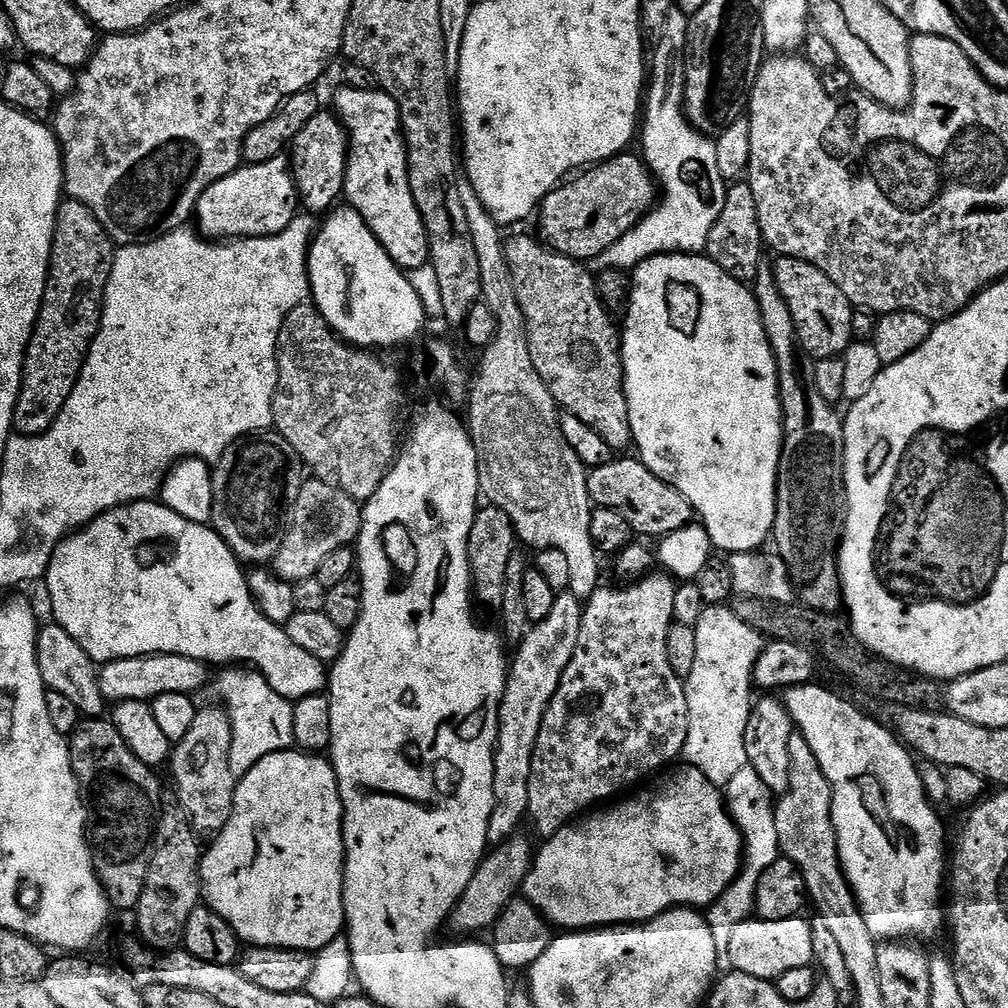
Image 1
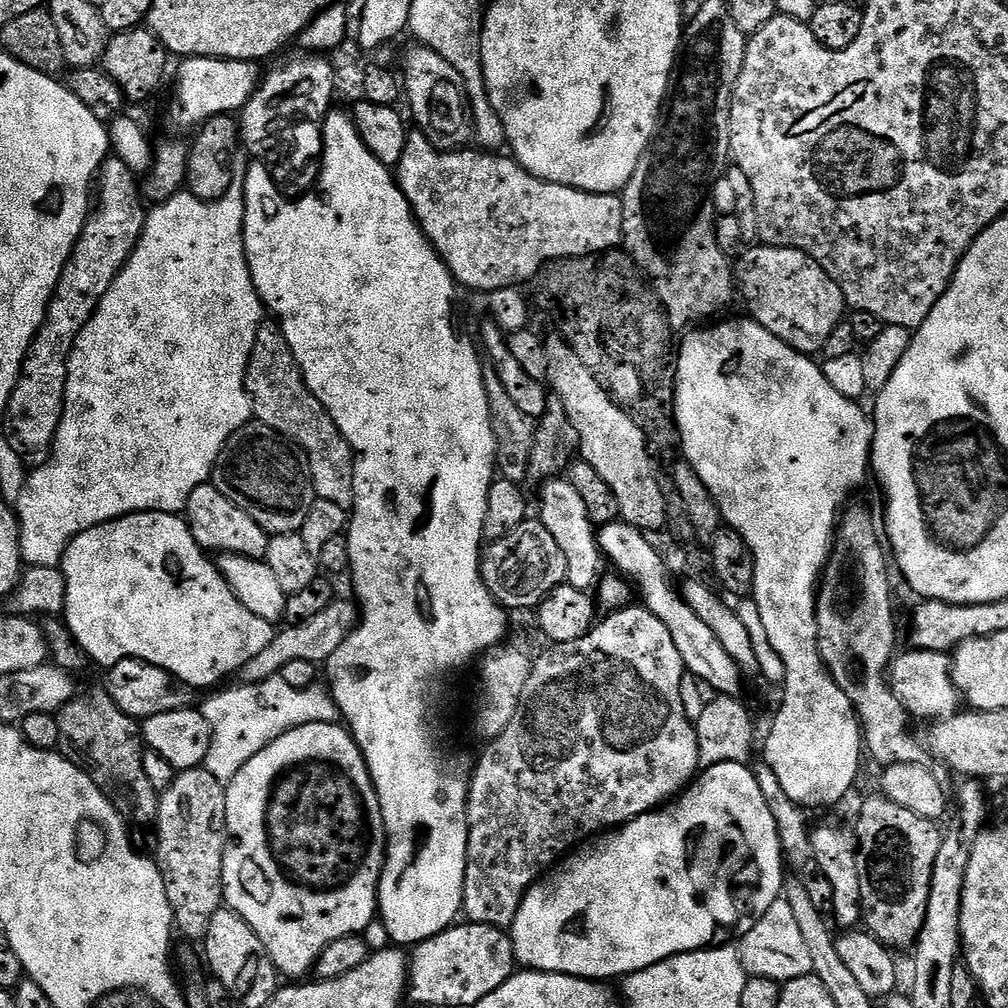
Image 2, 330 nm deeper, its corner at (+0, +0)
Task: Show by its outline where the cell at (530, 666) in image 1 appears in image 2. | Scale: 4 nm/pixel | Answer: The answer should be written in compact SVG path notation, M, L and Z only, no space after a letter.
M567 478L545 480L541 488L544 489L540 492L538 519L546 526L546 530L550 530L554 542L558 542L562 555L566 558L566 583L574 586L574 590L591 593L592 587L596 584L596 575L600 572L602 553L597 529L586 514L586 505L582 503L578 490L574 490L574 486Z

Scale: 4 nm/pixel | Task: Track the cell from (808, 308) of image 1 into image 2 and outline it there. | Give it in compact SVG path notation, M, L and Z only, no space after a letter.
M759 246L739 257L738 292L748 303L751 319L757 320L774 338L805 354L821 351L846 316L844 295L838 285L805 252L797 248Z

